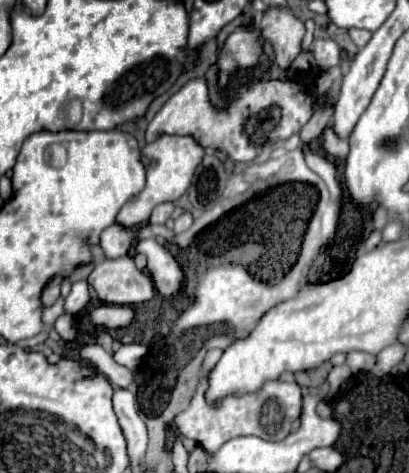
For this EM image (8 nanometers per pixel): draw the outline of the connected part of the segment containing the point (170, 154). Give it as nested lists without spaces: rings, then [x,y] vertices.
[[[162,135],[154,143],[144,145],[144,149],[142,149],[142,163],[146,167],[146,187],[138,195],[128,199],[128,203],[118,213],[116,221],[132,229],[136,225],[146,223],[150,219],[150,213],[152,213],[152,209],[156,205],[166,203],[166,201],[172,203],[172,201],[180,199],[186,193],[186,189],[190,187],[190,181],[194,177],[196,167],[202,161],[202,157],[204,157],[204,147],[190,135],[188,137]]]

